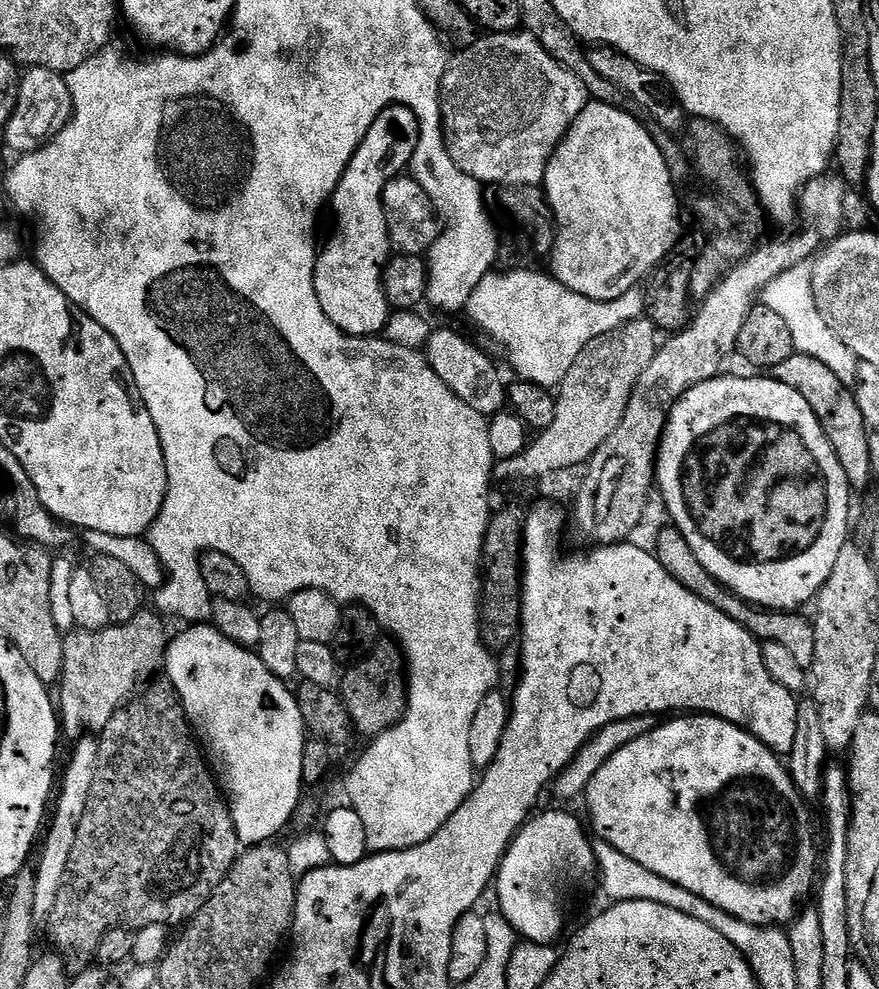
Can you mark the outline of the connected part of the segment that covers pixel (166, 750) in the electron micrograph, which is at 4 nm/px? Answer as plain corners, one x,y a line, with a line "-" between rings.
160,678
149,683
139,695
129,700
124,707
119,708
114,718
110,718
110,722
106,722
98,739
100,749
98,750
98,770
94,770
94,786
90,786
86,814
82,814
82,823
78,826
78,838
74,838
74,851
70,853
70,866
66,866
66,874
64,881
60,883
58,898
46,921
48,940
52,943
49,945
60,953
65,965
72,970
79,970
93,963
98,950
98,942
102,934
106,934
106,930
121,926
139,930
151,924
173,926
172,924
181,923
180,925
183,925
189,918
196,916
198,910
202,910
202,906
210,898
210,894
218,890
222,878
226,878
236,857
242,851
227,799
222,795
222,789
193,733
191,724
188,723
188,716
180,704
176,689
172,687
169,680

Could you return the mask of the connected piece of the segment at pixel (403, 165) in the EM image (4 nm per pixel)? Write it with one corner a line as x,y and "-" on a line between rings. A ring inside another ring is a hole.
391,104
389,108
382,110
382,114
374,118
374,126
370,126
366,138
362,138
358,150
350,158
330,201
330,212
336,215
336,225
332,228
332,237
325,244
323,241
316,257
314,286
318,302
322,302
322,310
326,310
326,318
330,318
330,322
334,322
334,326
338,326
347,336
376,338
387,329
390,309
384,293
382,265
389,255
390,241
388,220
384,217
384,191
395,176
401,175
409,167
418,138
418,118
409,108

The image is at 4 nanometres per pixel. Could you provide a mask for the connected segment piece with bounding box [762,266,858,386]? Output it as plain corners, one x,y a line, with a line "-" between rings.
807,267
790,268
774,278
763,290
762,303
770,310
775,310
786,322
786,326
790,326
790,334
794,338
794,346
799,355
818,358
818,362
822,362
822,366
826,366
826,370
830,370
830,374
837,376
844,385
855,385
857,358
836,337
834,330
830,330
830,326
826,326
822,314
814,302
812,273

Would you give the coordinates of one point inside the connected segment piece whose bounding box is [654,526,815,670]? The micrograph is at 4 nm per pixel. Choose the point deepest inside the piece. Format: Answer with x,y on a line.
796,633

